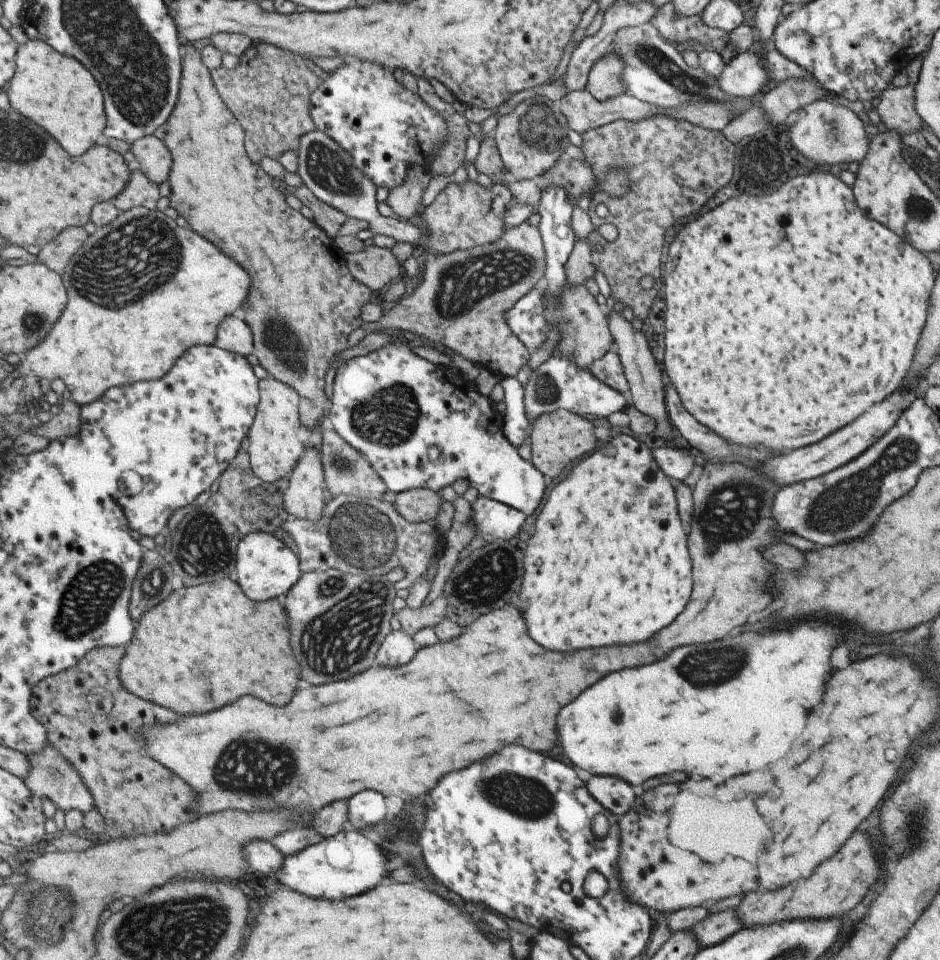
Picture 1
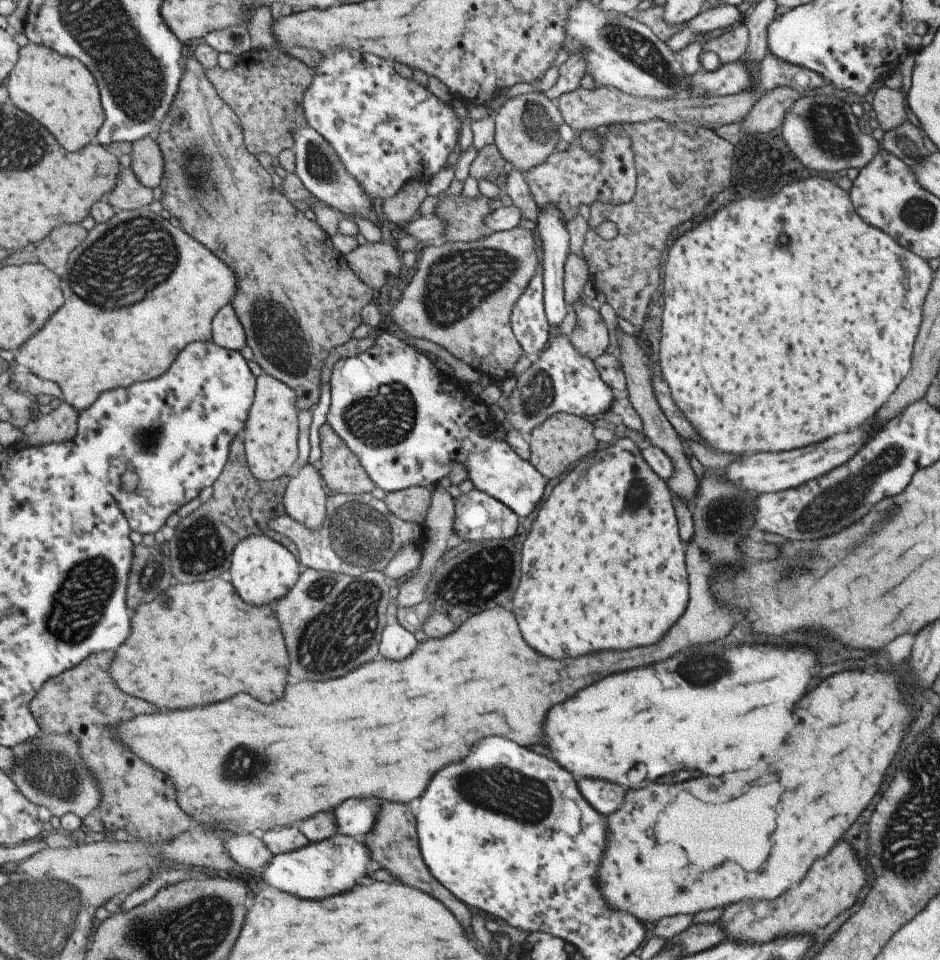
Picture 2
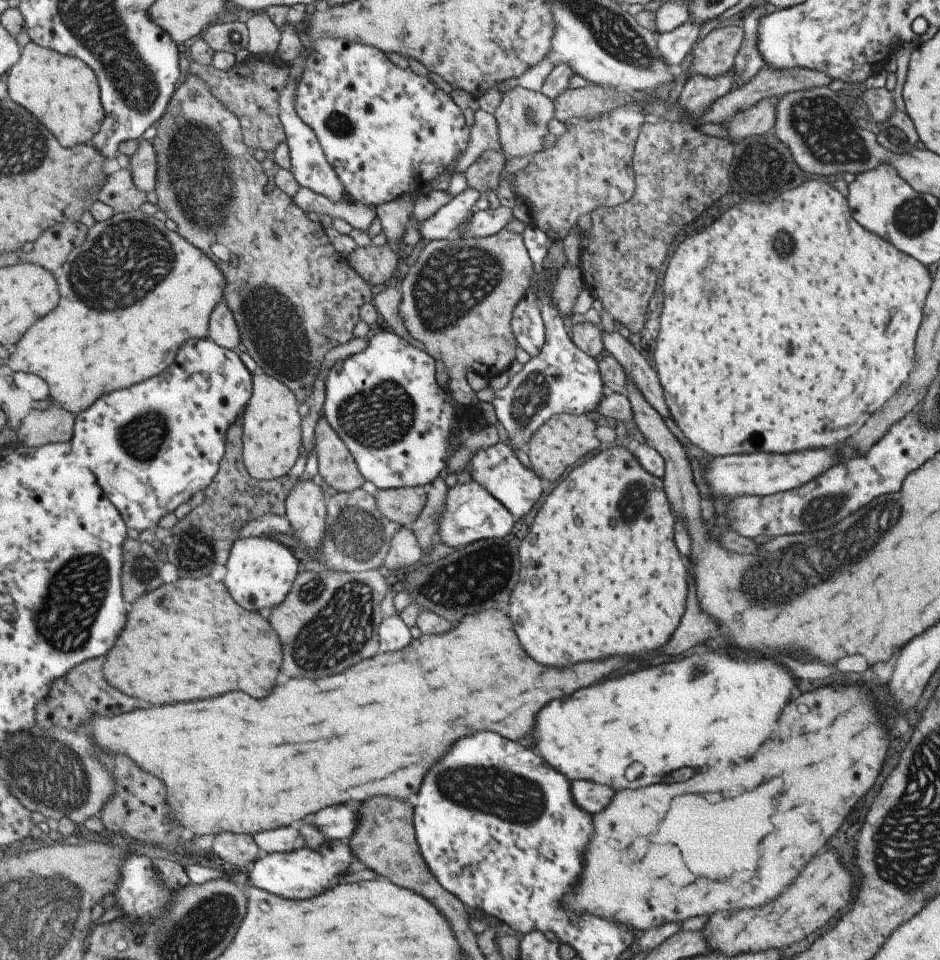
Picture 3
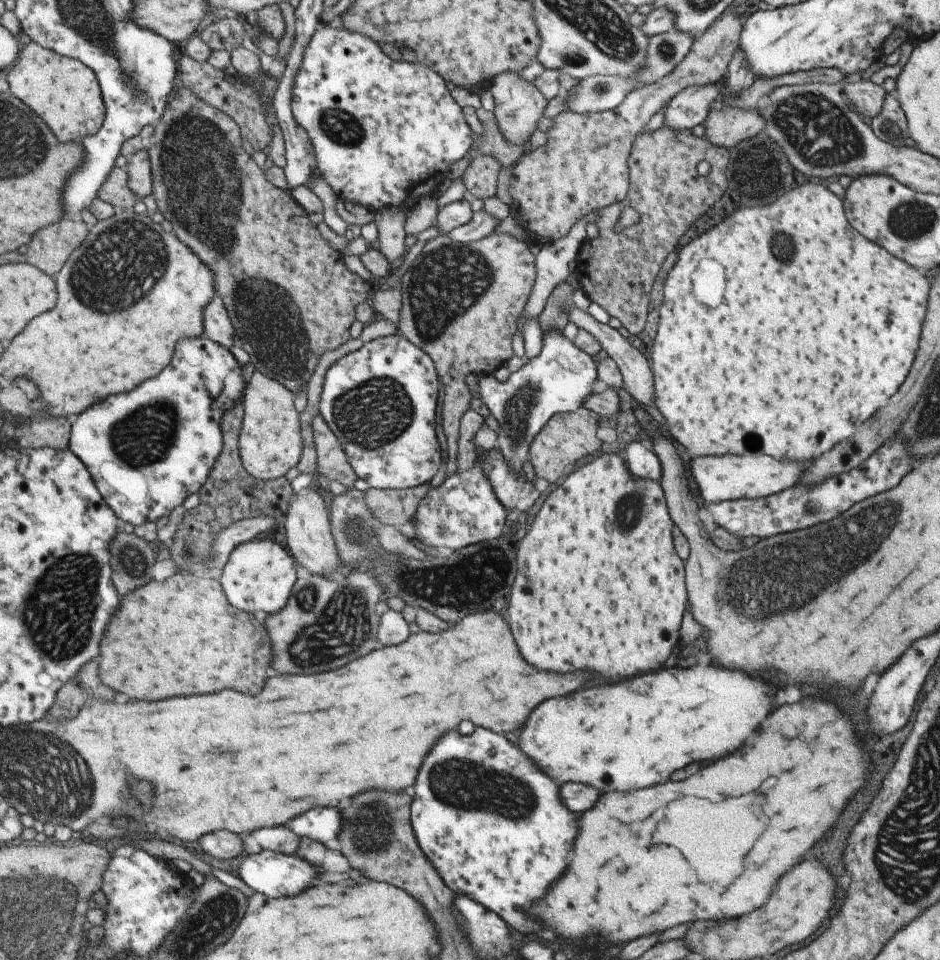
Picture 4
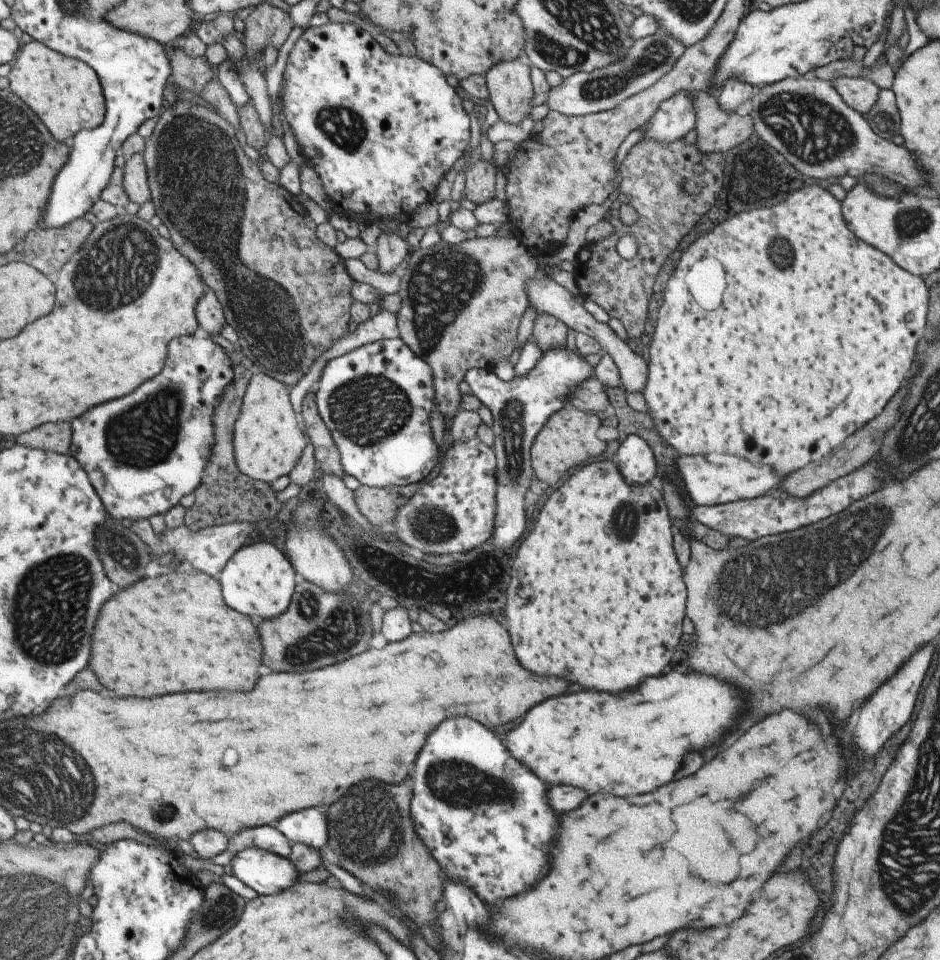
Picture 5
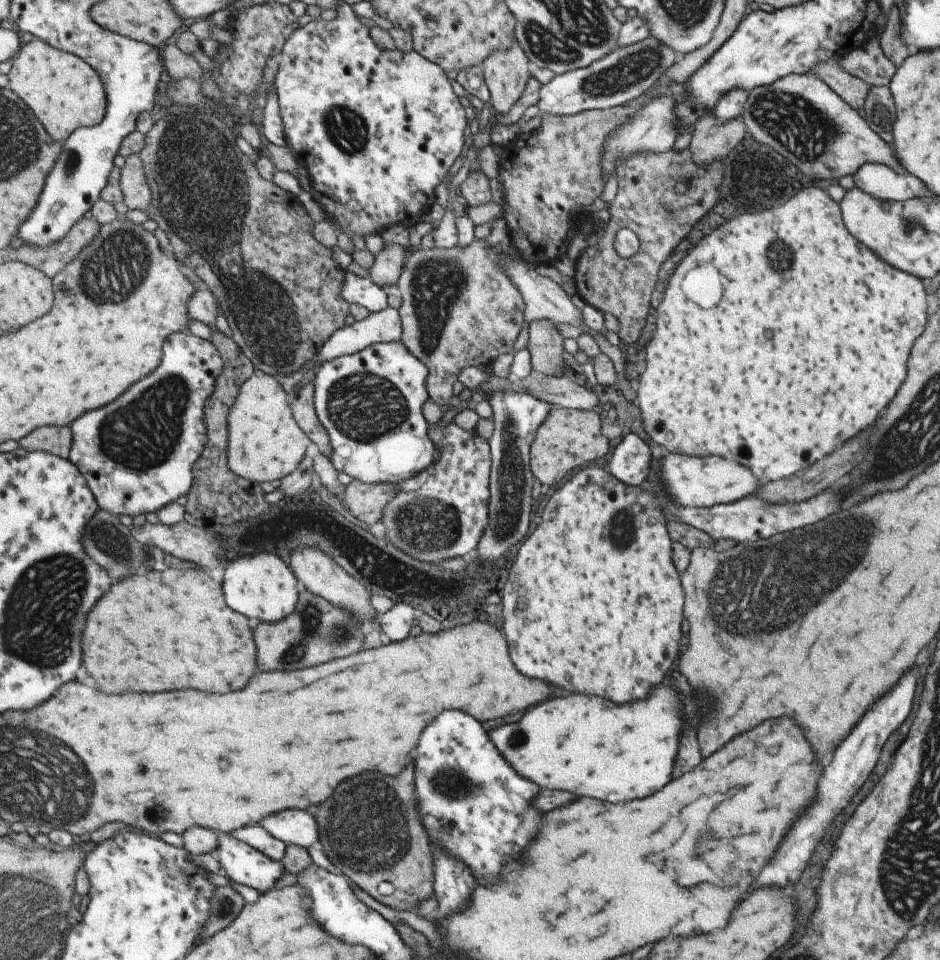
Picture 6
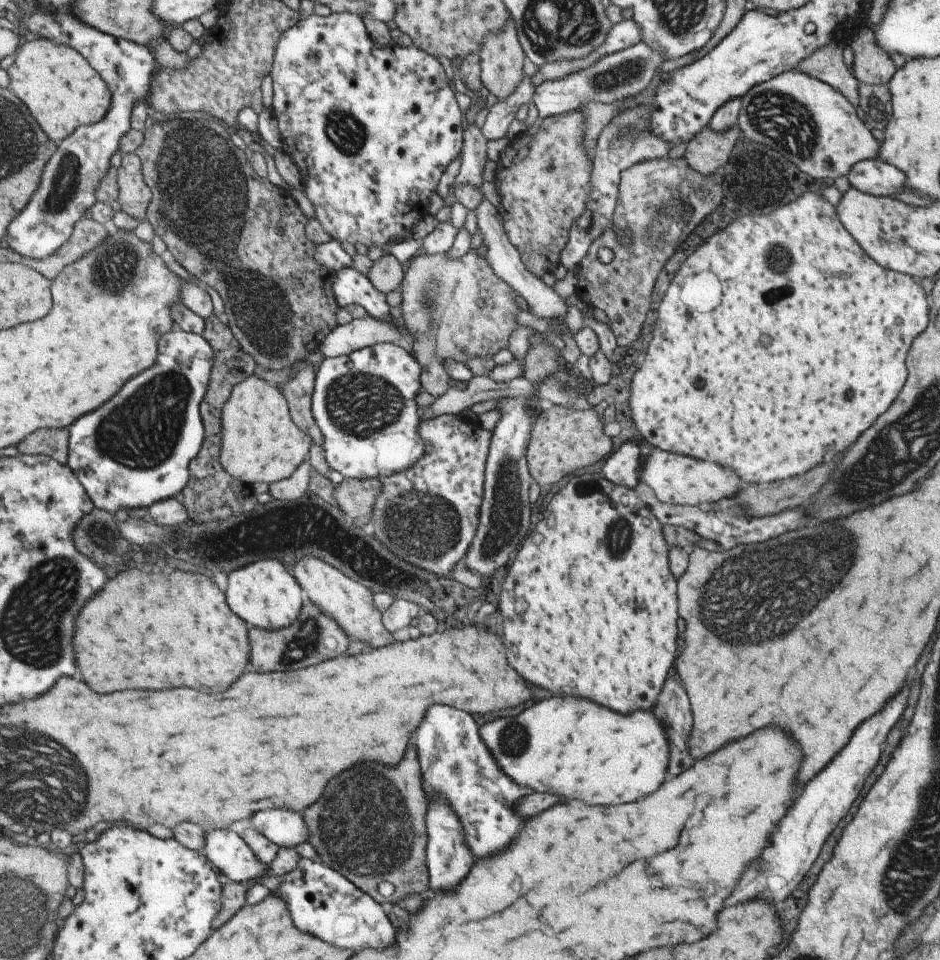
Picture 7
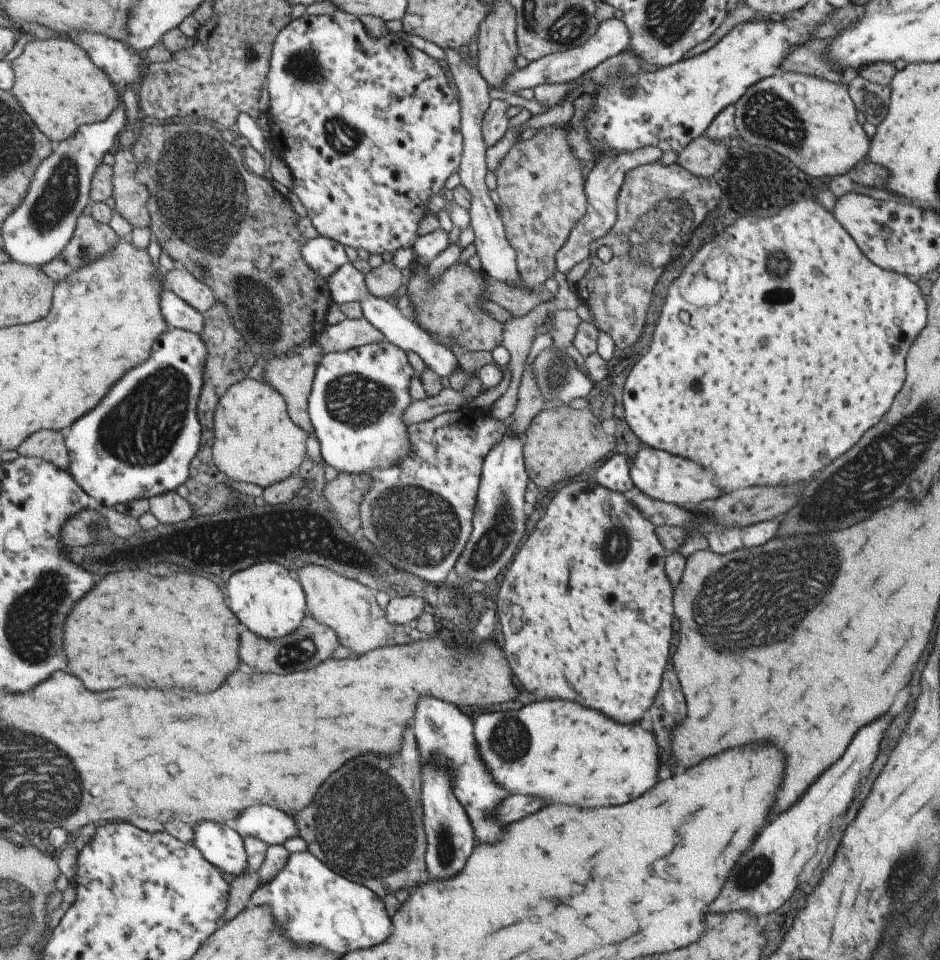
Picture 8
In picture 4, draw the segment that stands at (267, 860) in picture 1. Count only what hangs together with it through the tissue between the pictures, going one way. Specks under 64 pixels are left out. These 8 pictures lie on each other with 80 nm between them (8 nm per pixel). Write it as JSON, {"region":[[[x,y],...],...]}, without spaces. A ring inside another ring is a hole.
{"region":[[[223,829],[206,834],[199,840],[203,854],[213,860],[228,862],[245,852],[244,836]]]}

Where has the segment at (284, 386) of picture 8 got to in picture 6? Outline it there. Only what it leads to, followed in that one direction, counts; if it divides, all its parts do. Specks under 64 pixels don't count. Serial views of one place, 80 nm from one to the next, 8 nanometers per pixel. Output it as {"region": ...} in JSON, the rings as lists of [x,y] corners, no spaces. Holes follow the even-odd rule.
{"region":[[[310,382],[298,392],[297,396],[291,397],[297,422],[316,444],[319,452],[331,459],[334,453],[332,438],[316,411],[316,383]]]}

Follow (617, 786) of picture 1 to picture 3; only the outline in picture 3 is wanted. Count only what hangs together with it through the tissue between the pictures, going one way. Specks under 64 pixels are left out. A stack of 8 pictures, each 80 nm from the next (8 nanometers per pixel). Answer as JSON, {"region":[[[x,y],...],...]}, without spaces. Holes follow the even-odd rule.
{"region":[[[587,780],[570,781],[570,793],[575,804],[589,814],[601,812],[609,804],[609,798],[615,794],[609,786],[593,784]]]}

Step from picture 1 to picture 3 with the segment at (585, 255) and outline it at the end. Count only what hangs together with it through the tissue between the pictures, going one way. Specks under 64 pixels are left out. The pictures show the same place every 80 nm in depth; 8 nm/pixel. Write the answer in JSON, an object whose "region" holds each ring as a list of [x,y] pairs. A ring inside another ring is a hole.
{"region":[[[565,261],[558,270],[552,286],[552,303],[559,309],[562,319],[569,316],[579,290],[584,287],[580,268],[571,266],[568,261]]]}

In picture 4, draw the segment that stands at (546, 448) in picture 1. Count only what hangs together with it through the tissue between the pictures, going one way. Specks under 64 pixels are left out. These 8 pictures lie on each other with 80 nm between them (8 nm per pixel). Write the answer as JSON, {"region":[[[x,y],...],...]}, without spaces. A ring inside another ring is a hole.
{"region":[[[555,413],[549,418],[533,437],[527,452],[527,459],[535,470],[536,478],[543,478],[548,484],[555,484],[557,478],[565,474],[565,470],[597,452],[601,443],[596,435],[597,427],[598,422],[591,416],[581,416],[577,413]]]}

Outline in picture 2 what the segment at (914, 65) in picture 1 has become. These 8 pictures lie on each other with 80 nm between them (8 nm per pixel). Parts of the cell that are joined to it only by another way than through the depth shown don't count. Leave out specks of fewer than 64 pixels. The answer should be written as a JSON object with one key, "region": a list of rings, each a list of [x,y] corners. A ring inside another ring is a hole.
{"region":[[[884,84],[882,87],[878,88],[873,95],[872,110],[875,112],[875,122],[874,125],[881,128],[883,131],[891,130],[892,128],[897,128],[901,123],[907,120],[905,115],[905,106],[903,102],[906,101],[906,94],[901,92],[901,89],[892,89],[886,87]]]}

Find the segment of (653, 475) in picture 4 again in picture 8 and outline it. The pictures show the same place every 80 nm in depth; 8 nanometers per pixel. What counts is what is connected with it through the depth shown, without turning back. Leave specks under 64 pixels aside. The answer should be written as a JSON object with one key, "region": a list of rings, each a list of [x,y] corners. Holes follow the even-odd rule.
{"region":[[[613,453],[611,457],[607,458],[607,460],[597,468],[597,472],[591,474],[591,476],[597,484],[613,492],[625,494],[634,486],[628,473],[629,470],[629,456]]]}

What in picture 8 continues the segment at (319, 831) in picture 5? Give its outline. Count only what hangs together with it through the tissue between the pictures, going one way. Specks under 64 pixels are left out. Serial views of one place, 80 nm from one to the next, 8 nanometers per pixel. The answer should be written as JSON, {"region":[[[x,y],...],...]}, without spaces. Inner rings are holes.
{"region":[[[261,805],[253,810],[244,810],[237,819],[236,830],[243,838],[251,834],[270,845],[282,845],[300,836],[300,828],[293,814],[274,806]]]}

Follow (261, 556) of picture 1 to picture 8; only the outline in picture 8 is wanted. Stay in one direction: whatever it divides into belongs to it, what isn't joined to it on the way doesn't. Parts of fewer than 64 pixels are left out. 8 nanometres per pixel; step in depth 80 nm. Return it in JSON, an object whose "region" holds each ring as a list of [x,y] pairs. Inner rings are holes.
{"region":[[[256,562],[255,565],[236,572],[228,581],[227,588],[229,606],[240,622],[268,639],[294,633],[307,615],[312,616],[304,586],[291,570],[277,562]]]}

